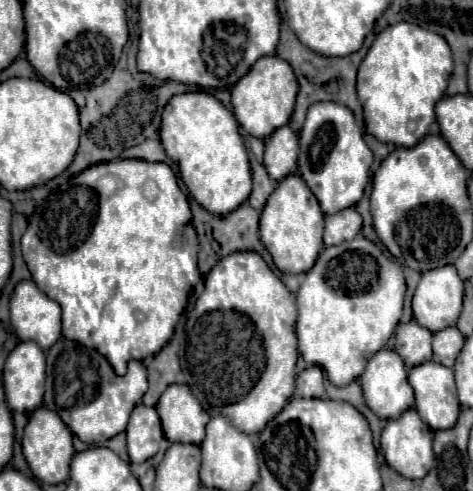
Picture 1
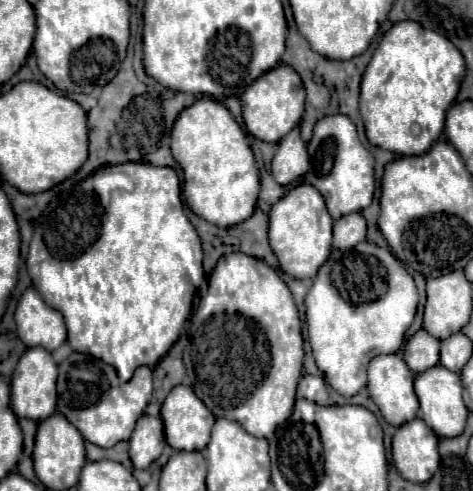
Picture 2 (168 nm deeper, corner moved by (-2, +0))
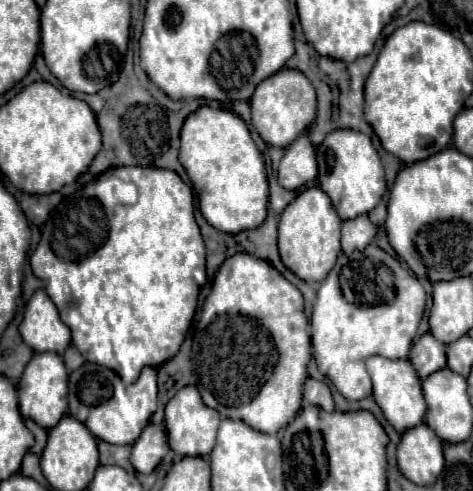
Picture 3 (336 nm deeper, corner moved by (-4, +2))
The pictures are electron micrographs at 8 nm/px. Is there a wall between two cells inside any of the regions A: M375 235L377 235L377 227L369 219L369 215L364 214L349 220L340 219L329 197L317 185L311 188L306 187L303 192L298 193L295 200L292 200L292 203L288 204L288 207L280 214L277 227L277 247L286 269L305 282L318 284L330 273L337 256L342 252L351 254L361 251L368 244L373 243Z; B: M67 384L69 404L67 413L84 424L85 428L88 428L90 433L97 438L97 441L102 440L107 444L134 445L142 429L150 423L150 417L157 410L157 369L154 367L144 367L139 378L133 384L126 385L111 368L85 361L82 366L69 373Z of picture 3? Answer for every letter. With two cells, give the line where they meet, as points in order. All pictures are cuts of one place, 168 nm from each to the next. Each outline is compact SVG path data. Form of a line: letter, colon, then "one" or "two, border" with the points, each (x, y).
A: two, border (343, 220), (340, 224), (340, 249), (342, 251)
B: one

